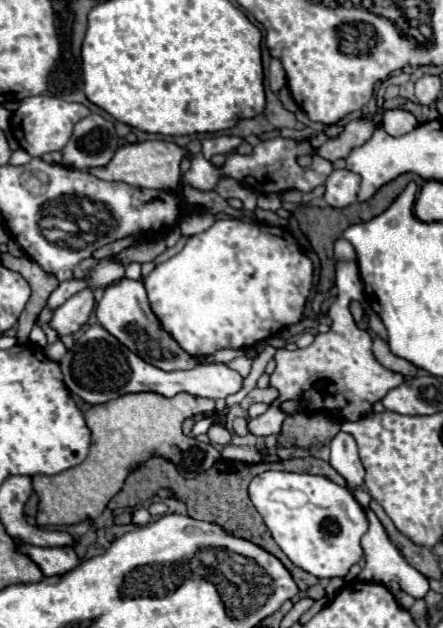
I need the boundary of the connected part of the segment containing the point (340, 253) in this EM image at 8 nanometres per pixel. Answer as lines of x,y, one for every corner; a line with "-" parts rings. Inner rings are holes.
339,238
339,240
335,242
333,254
335,254
335,262
337,262
337,260
355,260
355,248
353,248
345,238

